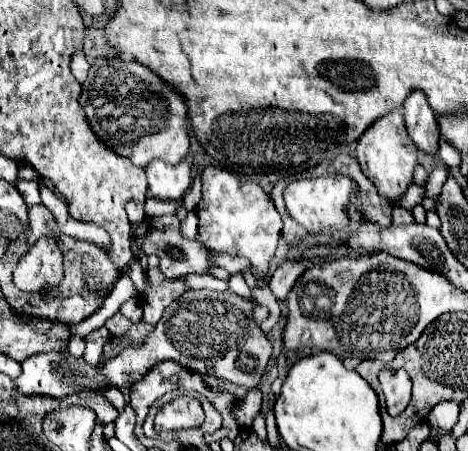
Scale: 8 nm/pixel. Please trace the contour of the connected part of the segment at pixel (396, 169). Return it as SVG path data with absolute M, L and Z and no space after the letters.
M394 109L382 119L378 119L360 139L356 145L356 159L364 171L364 175L376 183L376 189L382 197L392 199L396 203L402 199L408 191L408 187L414 183L414 169L418 165L418 149L412 143L406 127L404 127L404 115L402 109Z

